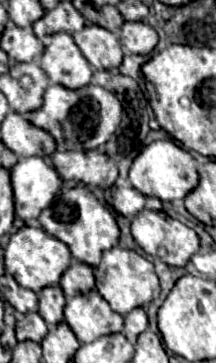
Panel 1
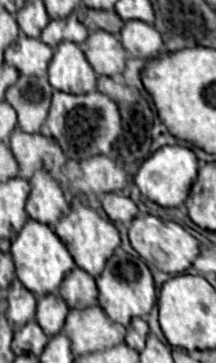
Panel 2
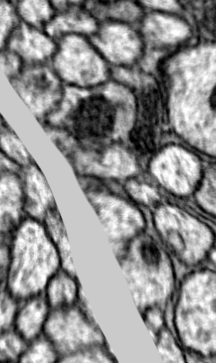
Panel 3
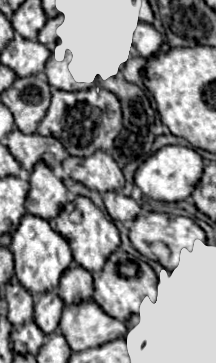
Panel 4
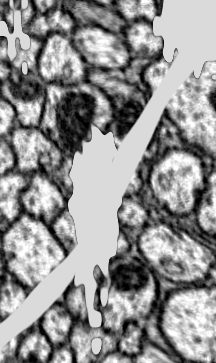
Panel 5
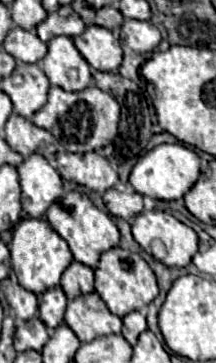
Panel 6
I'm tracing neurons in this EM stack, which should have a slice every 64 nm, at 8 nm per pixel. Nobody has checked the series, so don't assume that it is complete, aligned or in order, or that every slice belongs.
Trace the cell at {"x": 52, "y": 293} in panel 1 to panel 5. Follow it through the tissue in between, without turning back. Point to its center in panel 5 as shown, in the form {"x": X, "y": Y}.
{"x": 58, "y": 321}

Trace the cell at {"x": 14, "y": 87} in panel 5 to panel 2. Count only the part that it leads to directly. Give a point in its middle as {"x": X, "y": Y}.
{"x": 33, "y": 95}

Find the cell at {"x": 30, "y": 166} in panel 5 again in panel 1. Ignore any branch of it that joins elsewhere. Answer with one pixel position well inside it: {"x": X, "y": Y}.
{"x": 21, "y": 136}

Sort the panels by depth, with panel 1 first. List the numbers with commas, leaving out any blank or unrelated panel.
1, 6, 3, 4, 2, 5

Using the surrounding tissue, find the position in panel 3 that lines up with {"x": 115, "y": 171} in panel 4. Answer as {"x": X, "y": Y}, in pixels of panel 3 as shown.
{"x": 134, "y": 161}

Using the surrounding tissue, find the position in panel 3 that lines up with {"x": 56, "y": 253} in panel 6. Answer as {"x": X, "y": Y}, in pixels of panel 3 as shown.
{"x": 48, "y": 257}

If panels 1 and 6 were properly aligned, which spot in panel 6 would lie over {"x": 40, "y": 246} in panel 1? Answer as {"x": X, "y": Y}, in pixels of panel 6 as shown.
{"x": 43, "y": 242}

